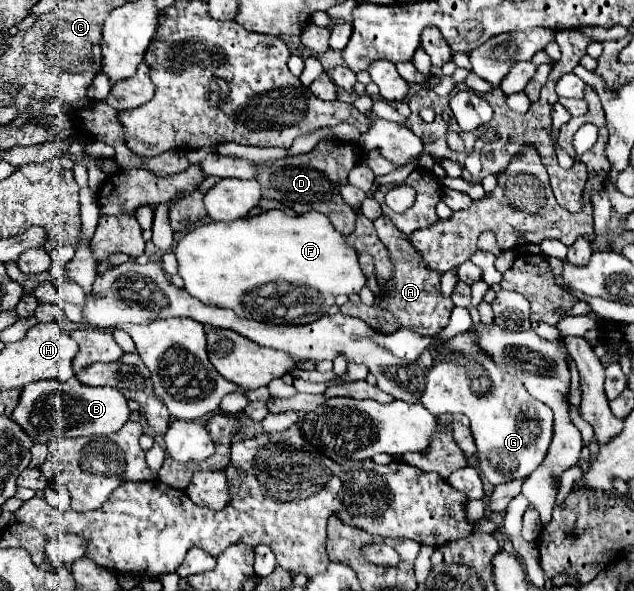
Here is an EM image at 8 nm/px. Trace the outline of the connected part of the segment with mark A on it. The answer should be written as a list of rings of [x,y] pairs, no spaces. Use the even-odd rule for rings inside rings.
[[[385,214],[379,216],[375,220],[375,230],[377,230],[379,240],[387,246],[389,260],[395,268],[393,278],[383,286],[383,296],[379,298],[379,302],[373,302],[371,306],[365,306],[363,302],[359,302],[359,304],[347,302],[341,306],[341,314],[361,318],[363,322],[367,322],[373,330],[377,330],[381,334],[391,334],[391,332],[397,332],[399,328],[409,328],[421,336],[433,336],[435,332],[439,332],[441,328],[447,326],[449,314],[453,310],[451,298],[445,298],[439,292],[441,274],[435,270],[427,270],[423,266],[421,256],[409,244],[409,236],[399,232],[393,226],[393,222],[389,220],[389,216],[385,216]]]

